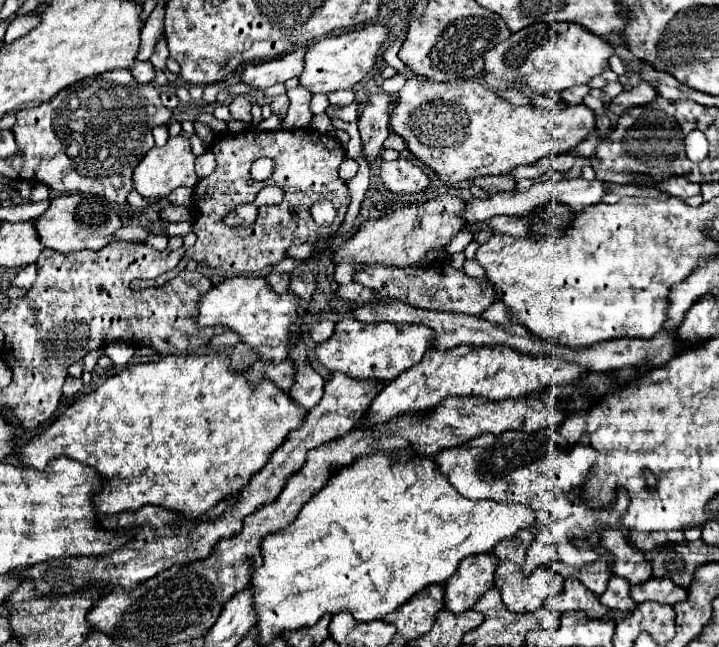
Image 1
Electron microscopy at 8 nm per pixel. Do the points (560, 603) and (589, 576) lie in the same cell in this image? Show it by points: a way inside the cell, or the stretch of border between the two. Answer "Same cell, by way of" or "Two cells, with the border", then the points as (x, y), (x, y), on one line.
Two cells, with the border (564, 578), (577, 578), (590, 592), (599, 596)

